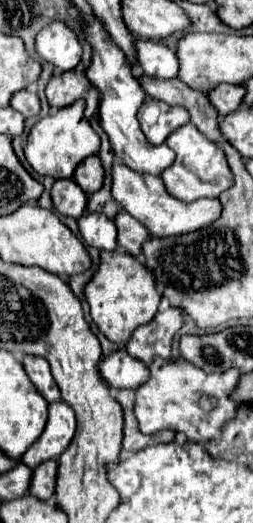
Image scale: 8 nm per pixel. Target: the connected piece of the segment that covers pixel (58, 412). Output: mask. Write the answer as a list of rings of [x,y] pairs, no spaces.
[[[54,402],[50,404],[50,416],[46,430],[42,432],[42,438],[26,450],[22,456],[22,462],[34,470],[34,466],[58,458],[70,444],[72,436],[76,430],[76,420],[74,420],[74,410],[66,402]]]

